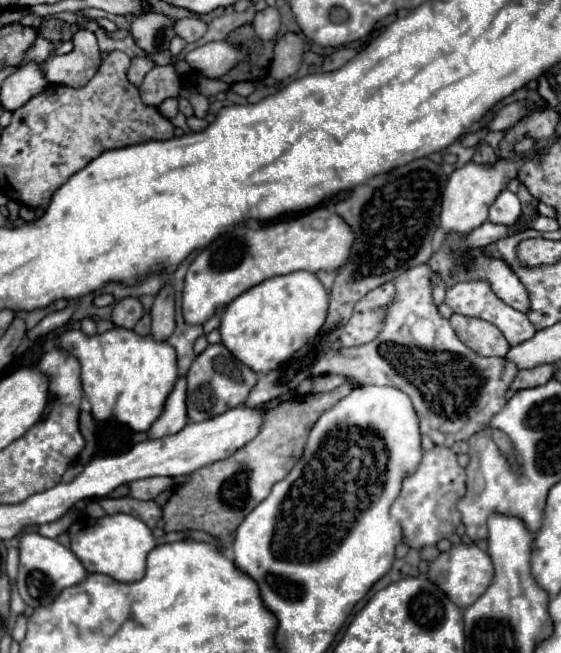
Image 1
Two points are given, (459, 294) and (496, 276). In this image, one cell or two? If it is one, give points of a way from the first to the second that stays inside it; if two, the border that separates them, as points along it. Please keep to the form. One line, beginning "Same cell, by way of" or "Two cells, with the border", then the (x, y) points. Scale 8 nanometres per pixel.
Two cells, with the border (447, 290), (458, 283), (487, 281), (489, 288), (492, 288), (496, 297), (499, 297), (510, 307), (526, 314)

